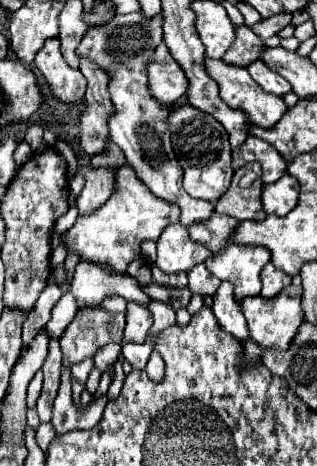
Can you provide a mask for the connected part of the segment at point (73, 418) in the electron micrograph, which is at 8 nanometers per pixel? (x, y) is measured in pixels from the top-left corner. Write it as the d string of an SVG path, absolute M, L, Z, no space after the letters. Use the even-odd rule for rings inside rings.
M63 366L61 370L61 384L56 399L53 403L51 424L57 435L76 430L76 428L92 428L100 422L104 404L108 402L106 396L94 398L84 410L76 408L72 402L70 392L71 368Z

